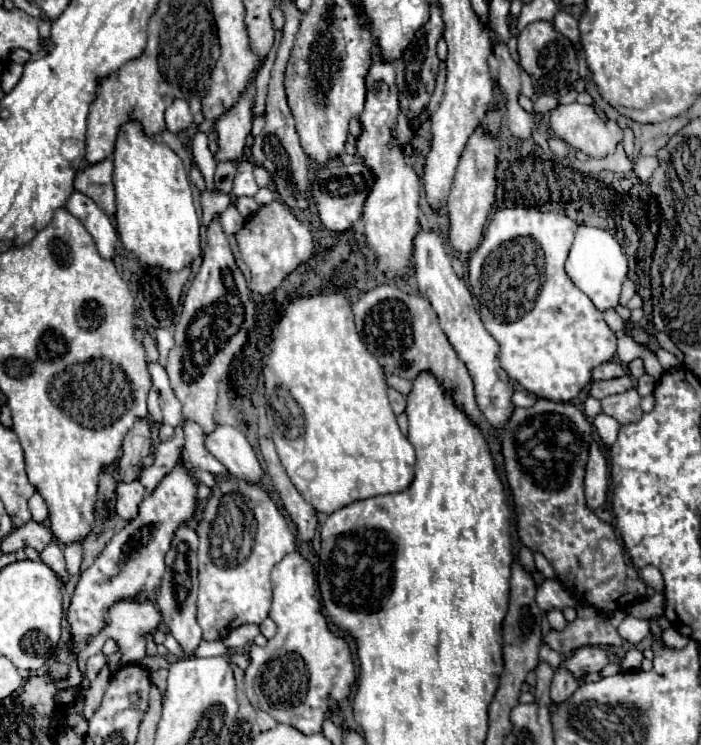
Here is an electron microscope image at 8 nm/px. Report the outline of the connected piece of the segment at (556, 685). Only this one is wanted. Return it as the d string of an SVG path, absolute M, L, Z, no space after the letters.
M560 664L554 670L554 680L552 680L552 690L550 690L550 698L554 700L554 704L570 698L578 688L578 680L572 676L570 670L564 668L564 664Z

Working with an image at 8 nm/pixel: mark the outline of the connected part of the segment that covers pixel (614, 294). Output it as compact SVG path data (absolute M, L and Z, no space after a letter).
M580 224L574 244L570 248L568 260L566 260L566 272L572 278L572 282L594 302L596 308L616 308L620 298L622 280L628 274L628 260L620 248L620 244L604 230Z

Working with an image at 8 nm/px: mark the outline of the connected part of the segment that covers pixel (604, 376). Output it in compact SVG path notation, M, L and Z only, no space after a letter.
M612 360L612 362L600 364L598 368L594 368L592 378L596 378L596 380L610 380L610 378L618 378L618 376L624 376L624 374L626 374L626 370L616 360Z

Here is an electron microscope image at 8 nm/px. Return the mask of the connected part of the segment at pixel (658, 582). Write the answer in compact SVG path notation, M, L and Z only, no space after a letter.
M646 566L646 568L642 568L638 574L640 574L640 578L642 578L648 586L652 586L656 592L664 592L664 580L662 580L662 574L660 574L658 568Z

